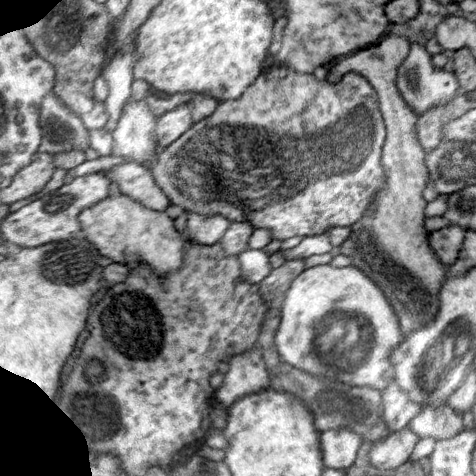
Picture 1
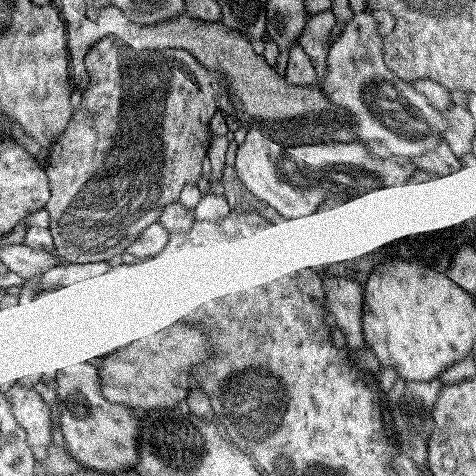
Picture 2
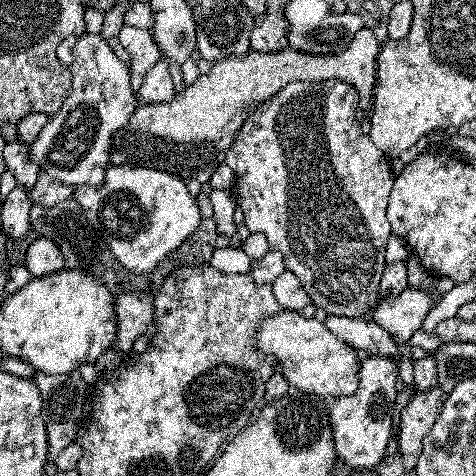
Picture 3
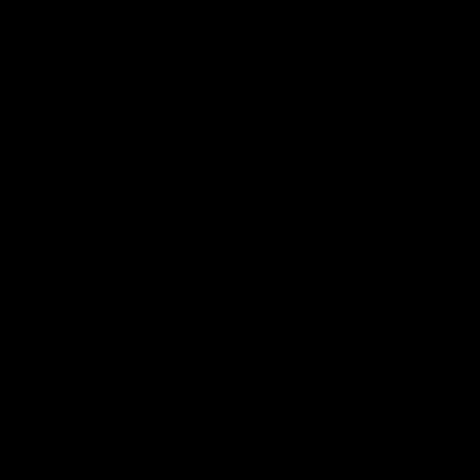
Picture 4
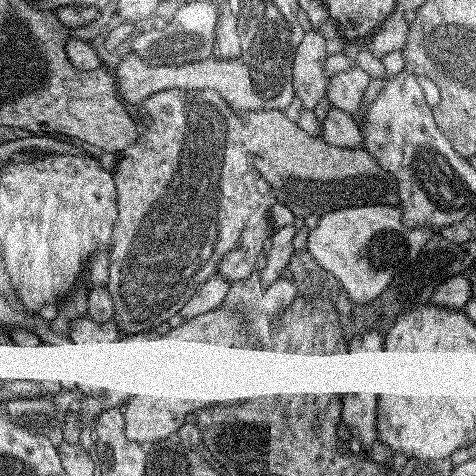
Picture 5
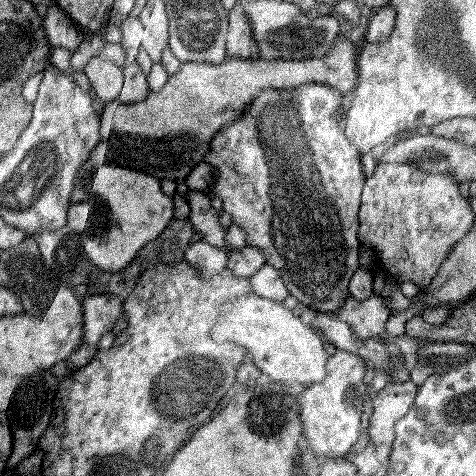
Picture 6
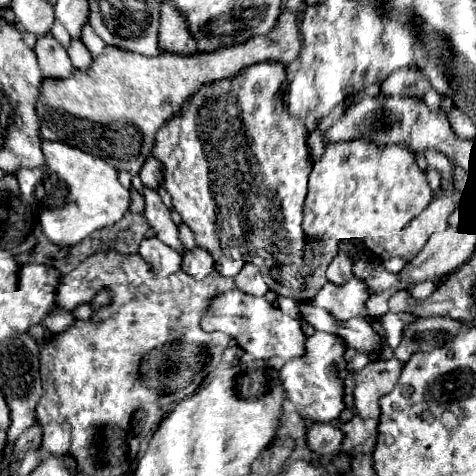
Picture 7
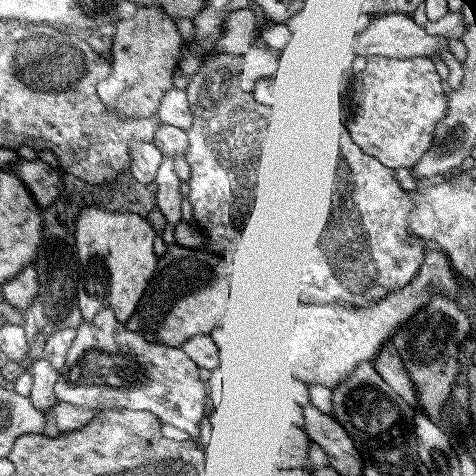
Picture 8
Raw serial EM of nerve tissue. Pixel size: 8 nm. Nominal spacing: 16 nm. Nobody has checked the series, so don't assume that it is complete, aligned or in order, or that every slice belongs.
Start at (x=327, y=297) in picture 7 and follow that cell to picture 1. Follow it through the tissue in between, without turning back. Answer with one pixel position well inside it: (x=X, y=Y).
(x=132, y=136)

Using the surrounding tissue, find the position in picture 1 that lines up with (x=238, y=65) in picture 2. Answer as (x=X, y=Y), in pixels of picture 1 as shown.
(x=400, y=187)

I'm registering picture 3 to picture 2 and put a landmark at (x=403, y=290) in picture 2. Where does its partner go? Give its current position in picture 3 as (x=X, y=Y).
(x=73, y=296)

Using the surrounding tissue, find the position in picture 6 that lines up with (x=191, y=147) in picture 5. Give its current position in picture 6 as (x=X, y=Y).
(x=300, y=145)

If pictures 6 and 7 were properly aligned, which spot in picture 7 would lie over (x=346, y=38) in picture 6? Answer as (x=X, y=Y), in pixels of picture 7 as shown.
(x=287, y=7)

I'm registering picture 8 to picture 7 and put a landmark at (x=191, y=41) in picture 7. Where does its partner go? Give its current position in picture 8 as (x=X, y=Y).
(x=397, y=355)

